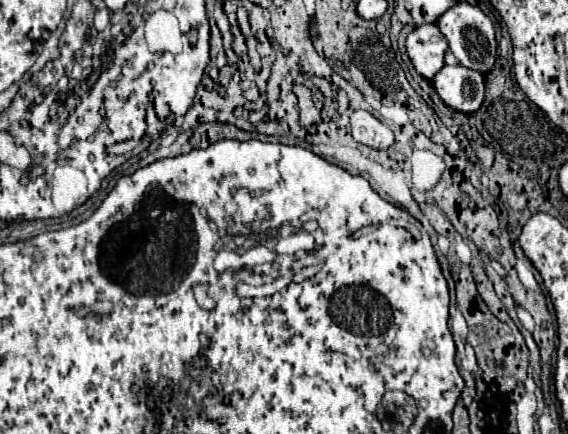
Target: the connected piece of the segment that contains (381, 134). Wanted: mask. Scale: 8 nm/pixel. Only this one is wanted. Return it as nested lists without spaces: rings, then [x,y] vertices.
[[[354,111],[350,115],[352,137],[372,149],[388,149],[394,143],[394,133],[368,111]]]

